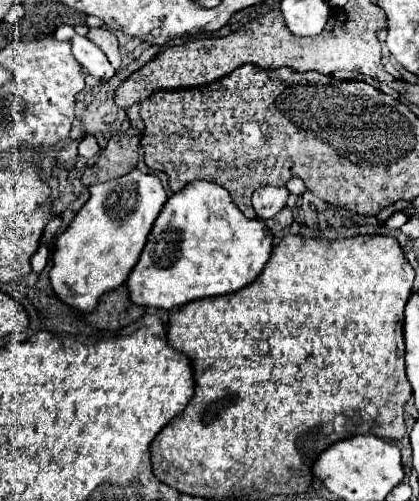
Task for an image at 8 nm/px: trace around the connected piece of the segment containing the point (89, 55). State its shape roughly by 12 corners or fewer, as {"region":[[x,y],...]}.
{"region":[[61,24],[57,40],[71,44],[75,60],[95,78],[109,80],[115,68],[105,52],[73,26]]}

